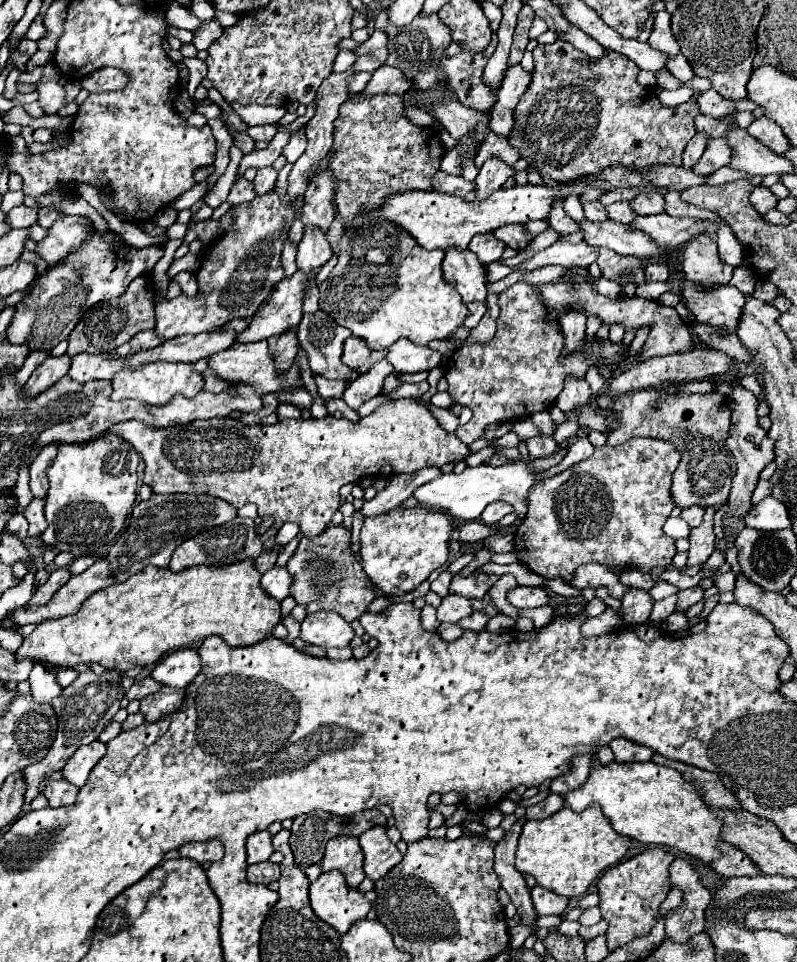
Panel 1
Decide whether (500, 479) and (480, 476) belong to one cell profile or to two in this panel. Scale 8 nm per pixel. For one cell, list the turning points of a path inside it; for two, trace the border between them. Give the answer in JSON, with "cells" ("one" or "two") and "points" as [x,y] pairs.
{"cells":"one","points":[[490,483]]}

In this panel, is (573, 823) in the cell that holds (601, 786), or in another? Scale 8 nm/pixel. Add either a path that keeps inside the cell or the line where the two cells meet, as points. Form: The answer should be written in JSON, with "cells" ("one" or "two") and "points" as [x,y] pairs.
{"cells":"two","points":[[566,806],[570,807],[574,812],[580,813],[593,803],[601,805],[606,818],[612,823],[612,828],[632,841]]}

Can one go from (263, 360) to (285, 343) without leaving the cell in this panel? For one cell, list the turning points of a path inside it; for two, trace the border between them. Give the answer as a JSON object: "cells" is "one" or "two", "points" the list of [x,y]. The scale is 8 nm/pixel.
{"cells":"two","points":[[267,341],[270,352],[273,355],[275,355],[275,363],[277,364],[277,369],[279,371],[287,370],[293,364],[293,361],[296,359]]}

